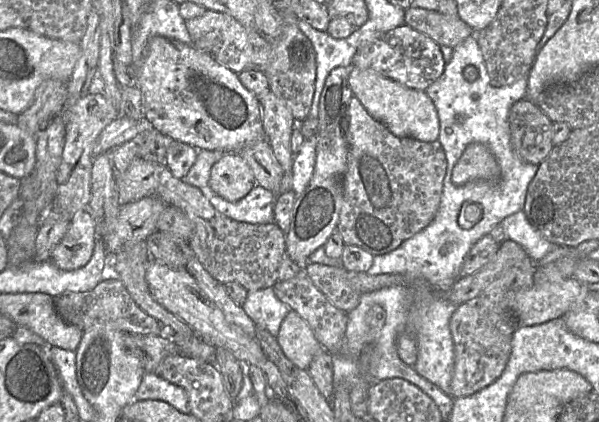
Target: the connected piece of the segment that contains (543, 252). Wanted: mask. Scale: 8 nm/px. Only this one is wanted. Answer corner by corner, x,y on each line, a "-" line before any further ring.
524,210
506,217
501,225
508,239
519,244
529,258
538,264
549,252
557,246
546,240
528,221

